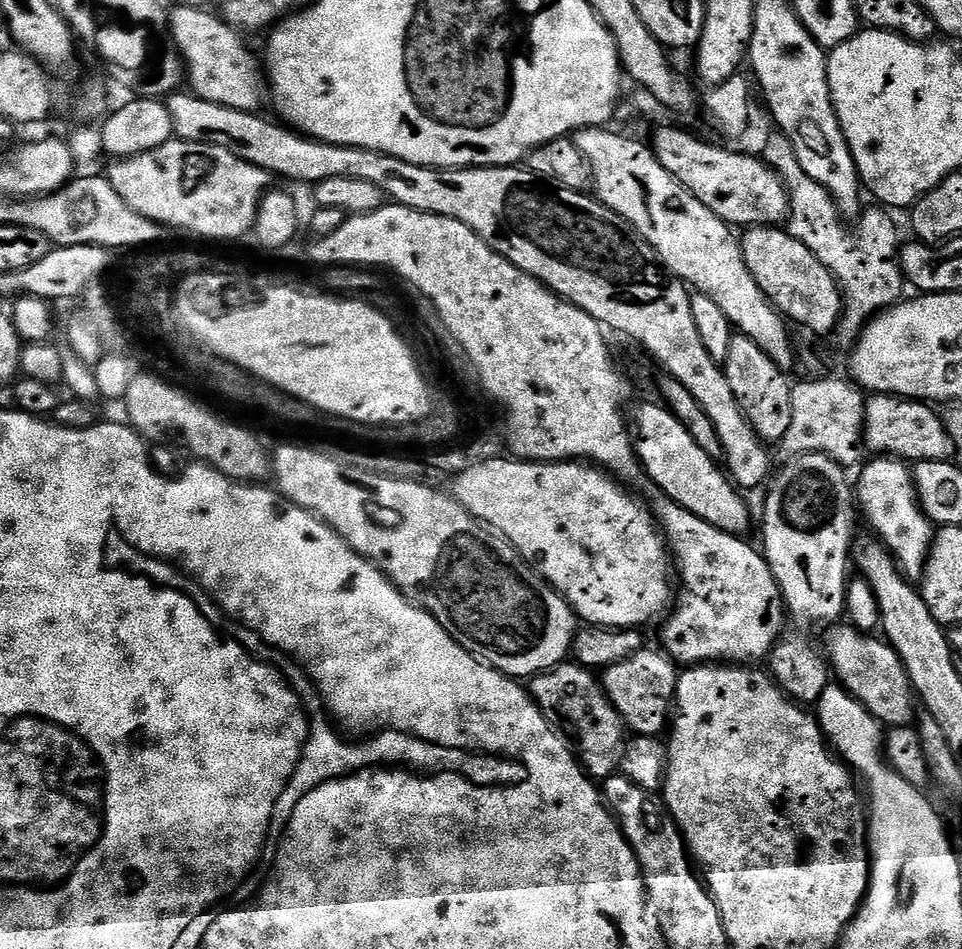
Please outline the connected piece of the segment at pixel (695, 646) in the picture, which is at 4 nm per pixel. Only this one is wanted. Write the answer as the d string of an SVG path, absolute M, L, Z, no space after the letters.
M663 494L657 497L654 516L670 549L675 571L676 568L680 571L680 580L684 583L680 592L680 609L664 624L663 651L680 666L699 666L709 662L756 662L752 660L760 660L763 656L765 659L776 647L777 640L781 639L780 627L784 624L784 616L786 620L784 598L767 560L739 535L706 523L690 510L679 508Z

